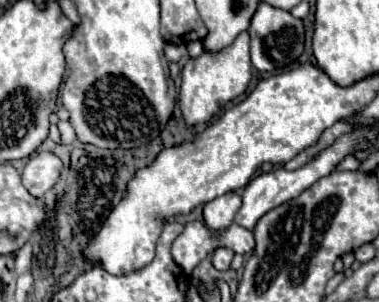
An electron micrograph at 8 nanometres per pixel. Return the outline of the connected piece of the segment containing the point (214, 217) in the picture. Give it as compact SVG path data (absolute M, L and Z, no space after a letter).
M231 191L221 197L215 197L213 201L205 203L203 207L203 219L209 229L213 231L223 231L233 223L235 213L241 207L241 195Z

